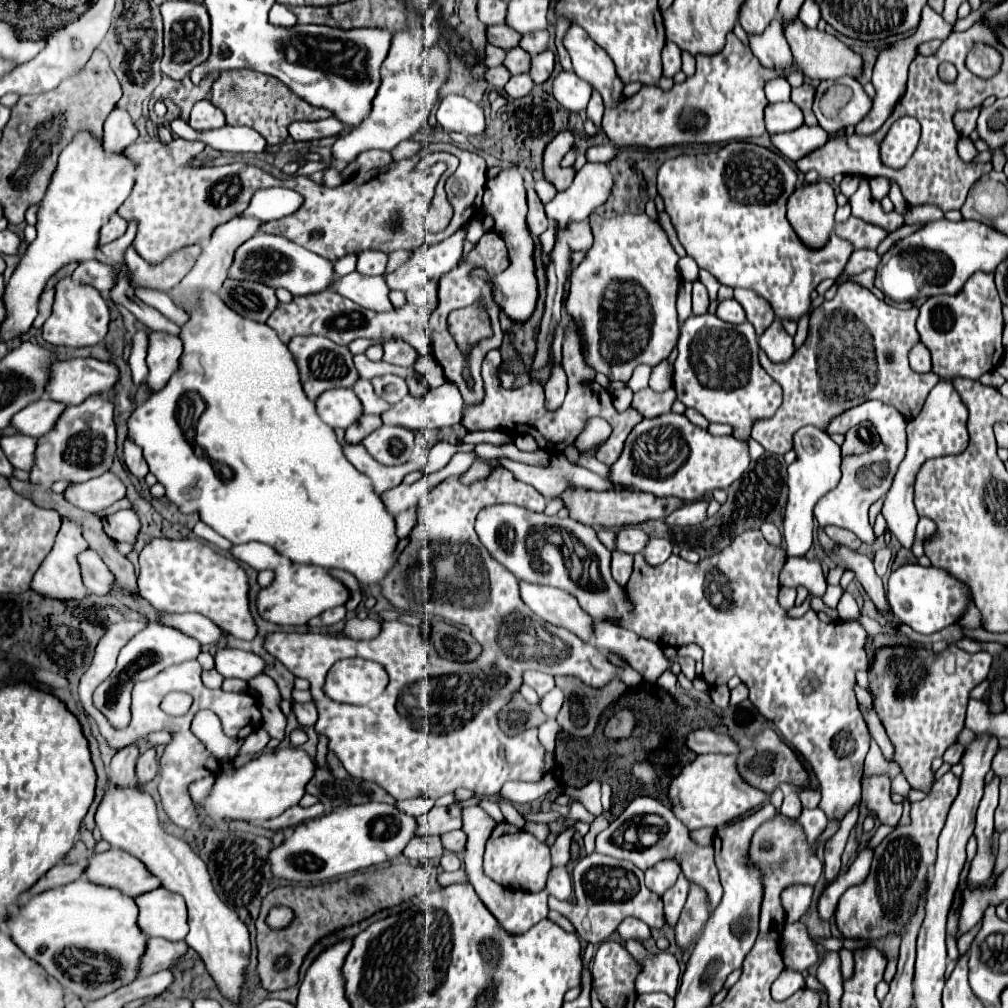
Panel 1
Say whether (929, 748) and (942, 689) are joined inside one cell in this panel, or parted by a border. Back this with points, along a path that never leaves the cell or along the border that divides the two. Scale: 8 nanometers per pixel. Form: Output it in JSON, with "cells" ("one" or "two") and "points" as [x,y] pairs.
{"cells":"one","points":[[929,718]]}

